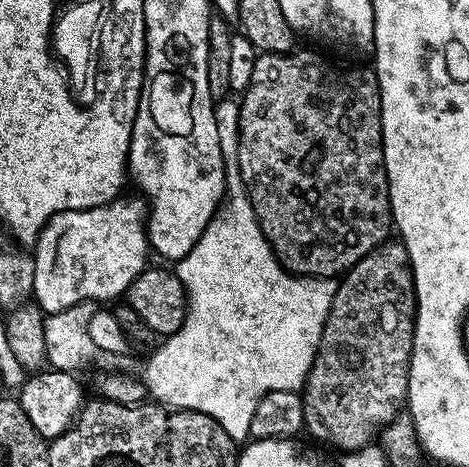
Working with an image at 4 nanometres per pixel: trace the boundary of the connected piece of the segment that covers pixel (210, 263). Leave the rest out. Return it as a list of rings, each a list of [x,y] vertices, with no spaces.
[[[228,97],[218,104],[215,108],[215,120],[217,121],[217,137],[221,145],[223,154],[223,164],[227,166],[227,189],[225,198],[219,205],[219,210],[209,221],[209,225],[201,233],[201,237],[193,245],[193,249],[188,255],[182,256],[177,265],[174,264],[173,270],[176,277],[181,281],[181,285],[187,291],[187,316],[177,329],[177,333],[166,336],[163,343],[155,351],[155,356],[147,363],[147,372],[141,375],[142,382],[149,392],[150,398],[154,402],[172,409],[182,409],[184,411],[200,411],[225,429],[229,437],[236,441],[246,440],[249,436],[249,421],[253,421],[253,409],[265,397],[274,391],[298,391],[302,392],[303,384],[307,382],[307,375],[311,371],[311,366],[315,360],[315,354],[319,351],[319,343],[323,340],[323,326],[329,317],[329,309],[333,305],[336,284],[330,279],[314,279],[312,275],[293,275],[286,271],[279,263],[279,258],[275,256],[275,250],[271,248],[271,242],[265,237],[261,225],[255,216],[253,205],[247,196],[247,190],[241,177],[239,168],[239,103],[234,98]]]

